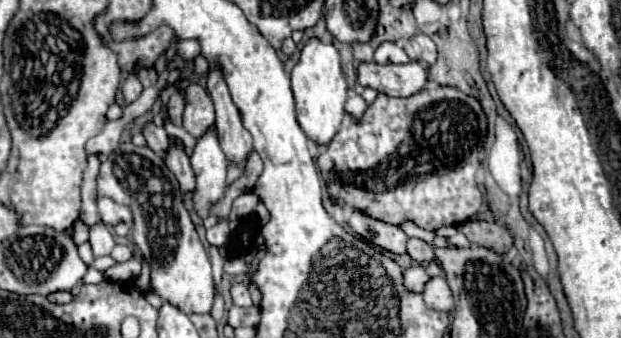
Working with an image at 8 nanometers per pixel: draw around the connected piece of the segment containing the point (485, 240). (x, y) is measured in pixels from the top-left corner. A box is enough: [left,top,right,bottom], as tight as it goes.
[459,221,513,253]

